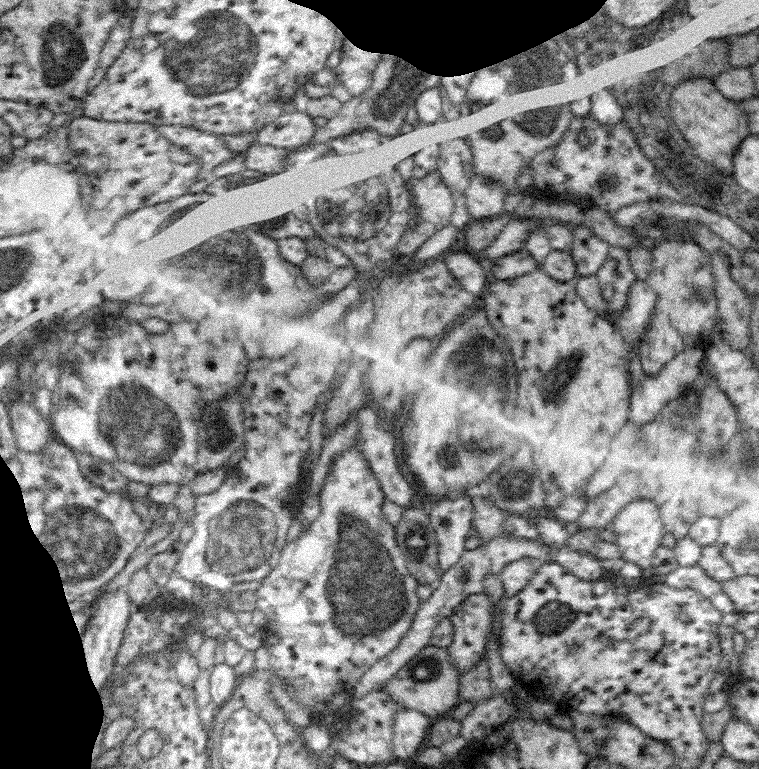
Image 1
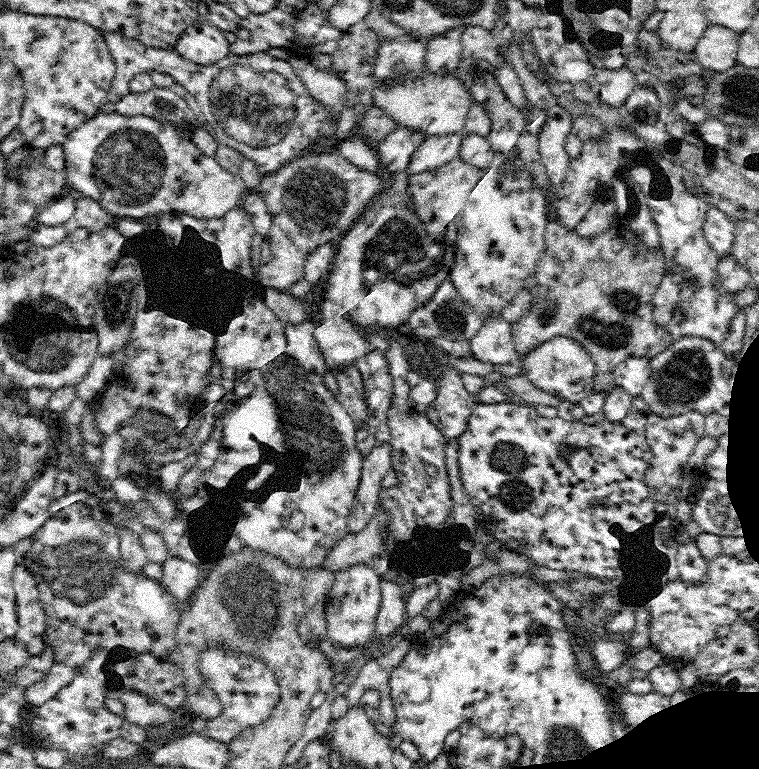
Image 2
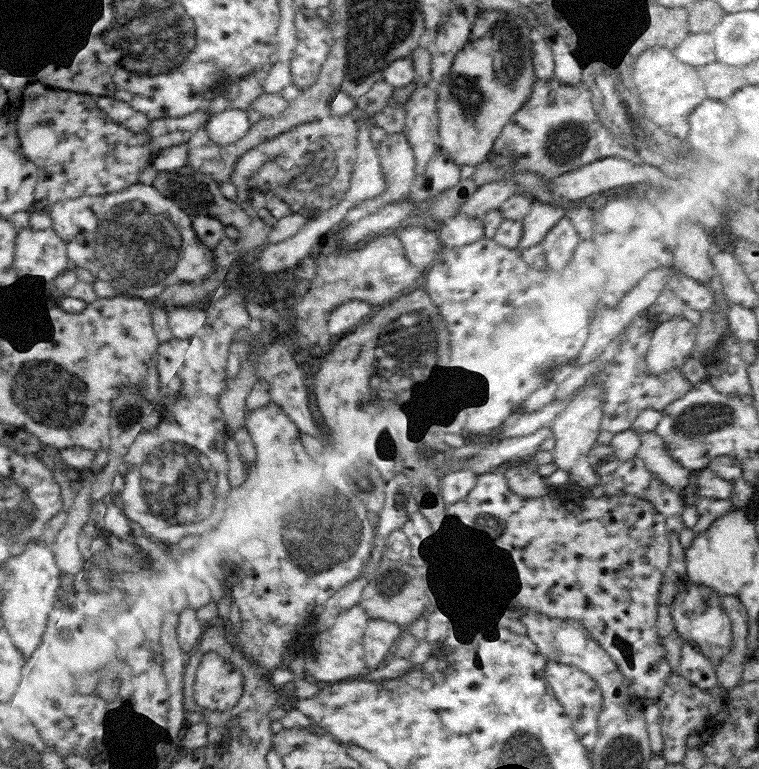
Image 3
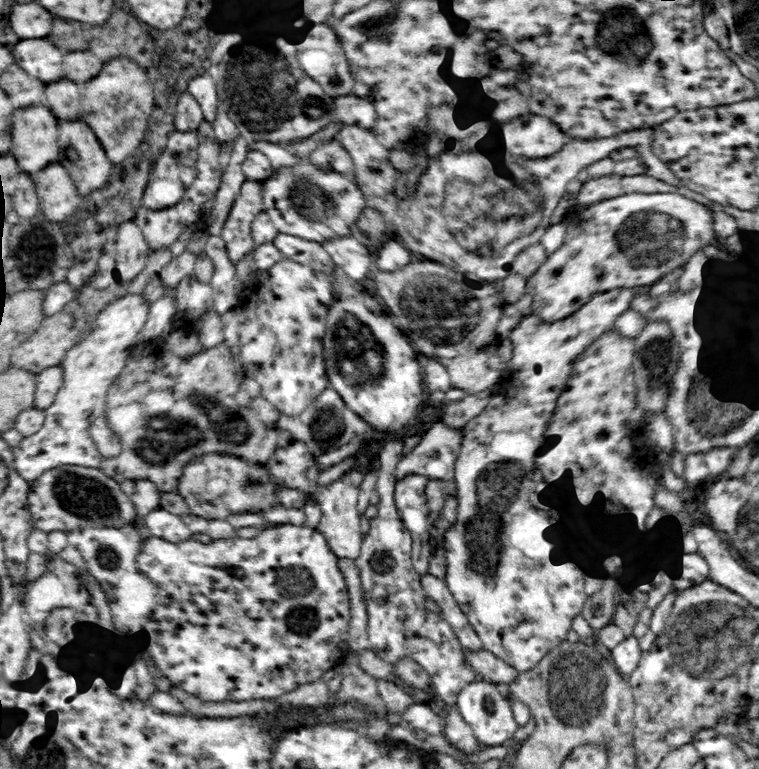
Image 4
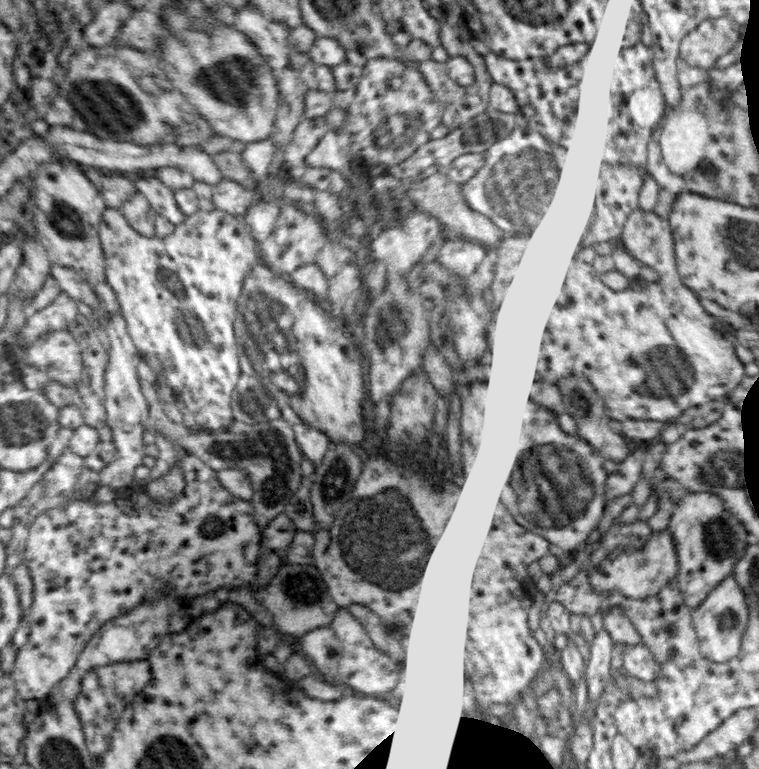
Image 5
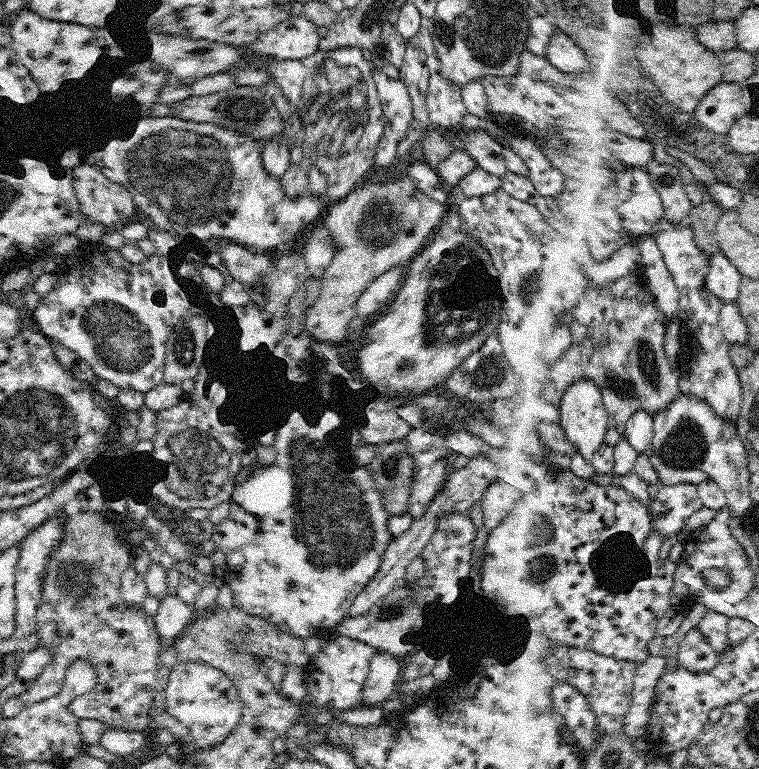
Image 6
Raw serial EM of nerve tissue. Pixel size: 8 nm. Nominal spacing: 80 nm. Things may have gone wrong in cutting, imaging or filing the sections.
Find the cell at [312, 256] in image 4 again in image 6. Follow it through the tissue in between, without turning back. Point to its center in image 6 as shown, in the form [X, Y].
[482, 182]

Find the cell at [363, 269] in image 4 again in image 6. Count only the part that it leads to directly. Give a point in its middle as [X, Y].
[454, 169]

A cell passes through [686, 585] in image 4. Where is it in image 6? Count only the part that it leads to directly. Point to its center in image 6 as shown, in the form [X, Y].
[198, 445]

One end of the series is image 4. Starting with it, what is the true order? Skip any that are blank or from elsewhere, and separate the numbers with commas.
4, 2, 6, 1, 3, 5

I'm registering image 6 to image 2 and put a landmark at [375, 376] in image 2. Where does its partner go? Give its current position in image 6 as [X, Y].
[423, 458]

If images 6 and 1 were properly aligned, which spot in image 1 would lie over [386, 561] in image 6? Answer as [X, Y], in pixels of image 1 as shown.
[410, 628]

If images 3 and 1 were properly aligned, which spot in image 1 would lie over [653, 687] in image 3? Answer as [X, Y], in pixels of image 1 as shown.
[694, 766]

